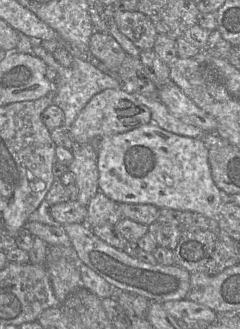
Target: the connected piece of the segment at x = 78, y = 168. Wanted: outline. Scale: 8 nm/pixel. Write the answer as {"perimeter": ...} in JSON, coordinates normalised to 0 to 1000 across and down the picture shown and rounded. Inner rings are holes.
{"perimeter":[[[308,438],[300,450],[304,489],[288,520],[313,538],[321,565],[317,611],[363,626],[379,602],[413,584],[404,514],[404,465],[379,438]]]}

